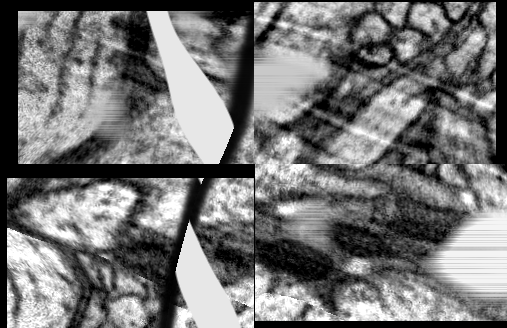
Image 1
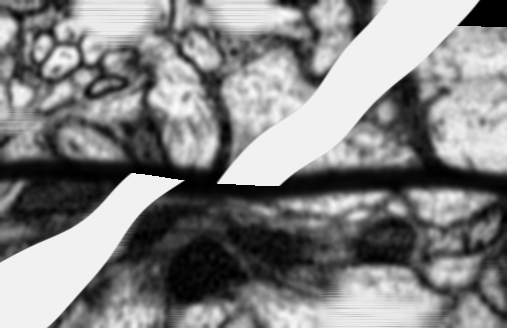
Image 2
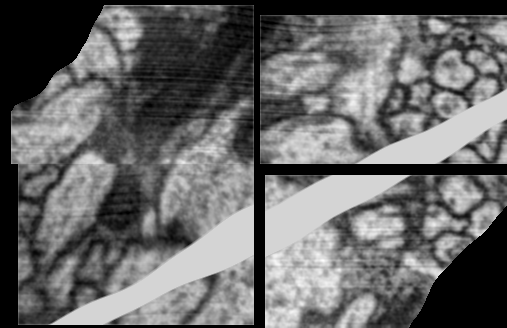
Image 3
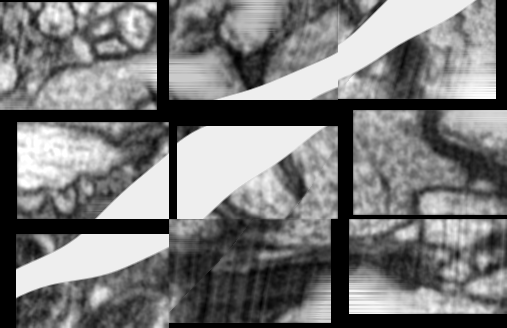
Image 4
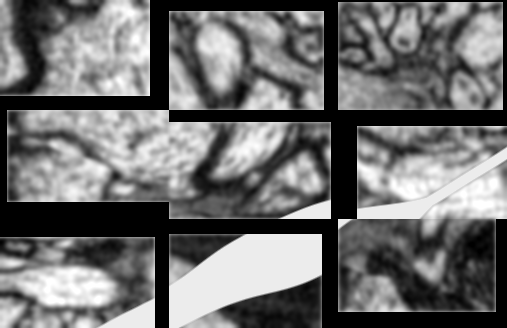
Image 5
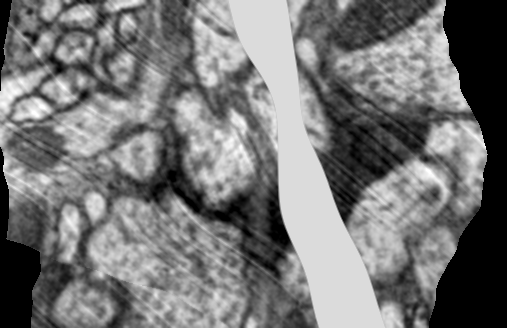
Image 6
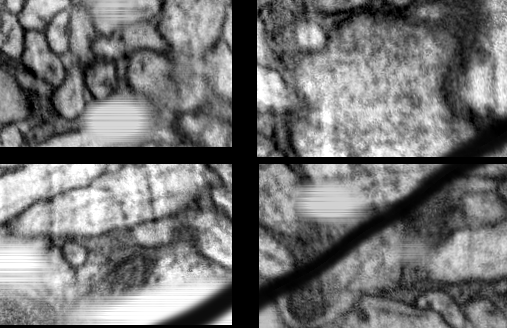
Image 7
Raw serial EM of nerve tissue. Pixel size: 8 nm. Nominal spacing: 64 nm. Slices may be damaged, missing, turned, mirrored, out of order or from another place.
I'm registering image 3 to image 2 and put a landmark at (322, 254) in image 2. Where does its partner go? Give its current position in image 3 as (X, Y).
(139, 144)

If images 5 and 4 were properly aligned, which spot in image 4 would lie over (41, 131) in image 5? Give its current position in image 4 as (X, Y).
(460, 186)

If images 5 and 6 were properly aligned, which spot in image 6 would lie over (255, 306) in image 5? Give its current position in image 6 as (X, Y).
(347, 168)

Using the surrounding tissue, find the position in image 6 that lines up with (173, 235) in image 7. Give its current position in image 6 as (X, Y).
(306, 70)

